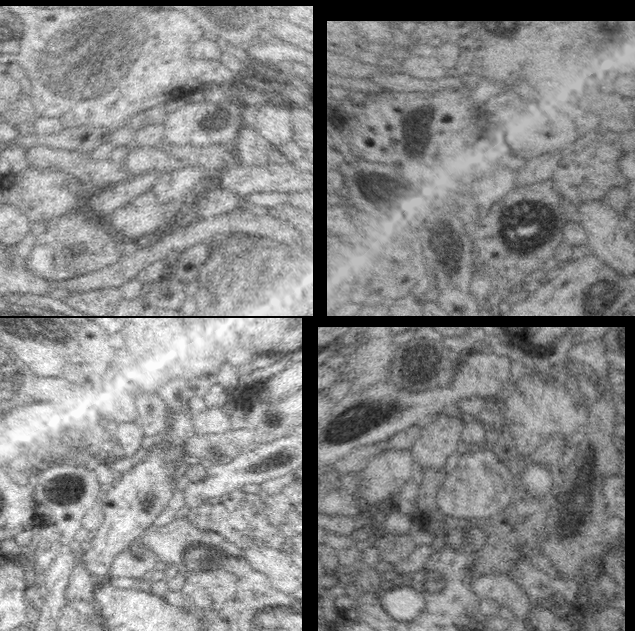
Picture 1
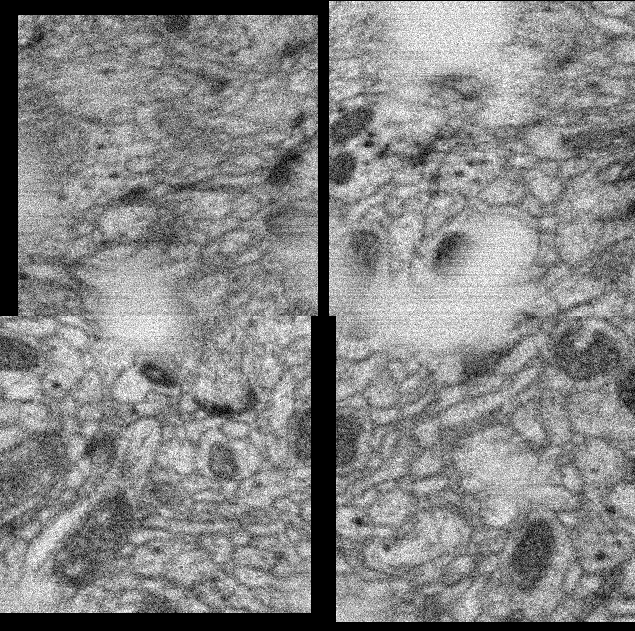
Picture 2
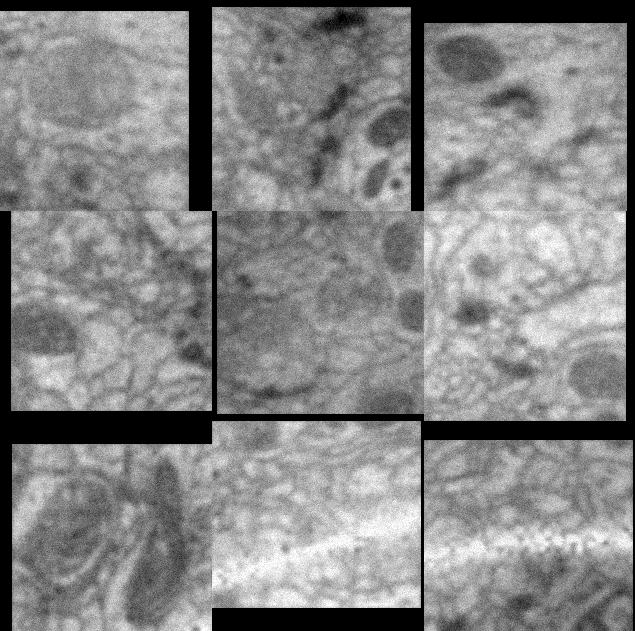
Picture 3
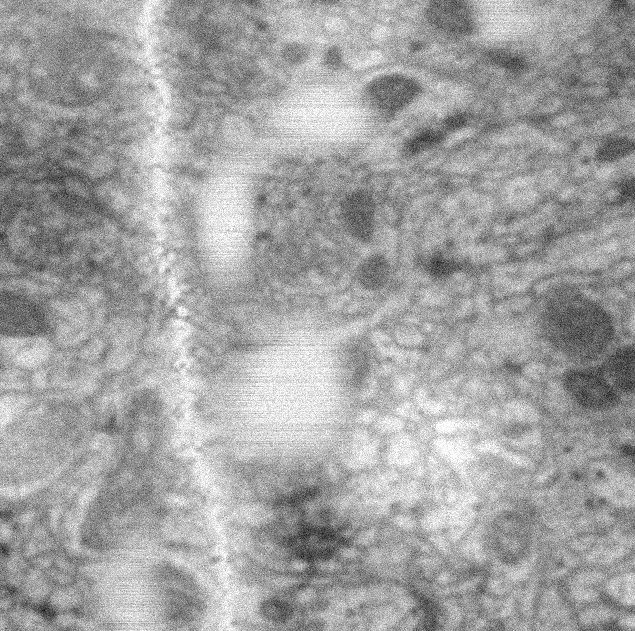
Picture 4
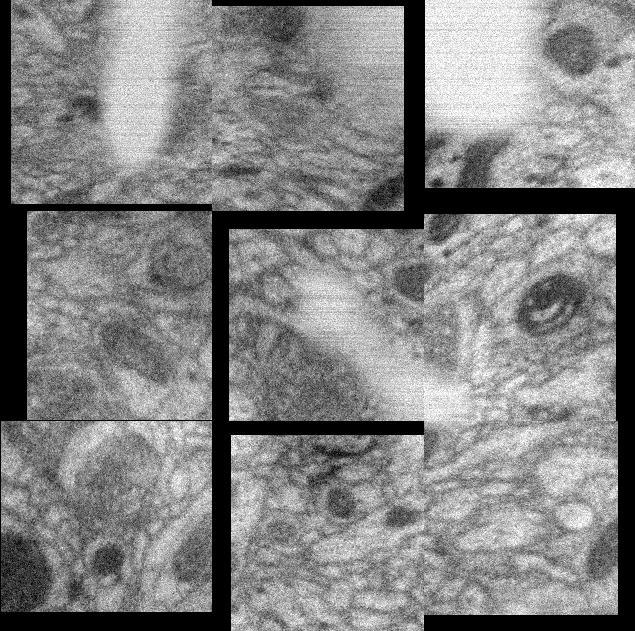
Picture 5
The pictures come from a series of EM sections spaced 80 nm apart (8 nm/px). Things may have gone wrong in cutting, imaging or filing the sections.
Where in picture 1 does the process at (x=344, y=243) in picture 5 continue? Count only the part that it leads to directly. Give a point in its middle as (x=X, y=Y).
(x=273, y=124)

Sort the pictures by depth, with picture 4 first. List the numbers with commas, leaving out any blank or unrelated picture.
4, 3, 2, 5, 1

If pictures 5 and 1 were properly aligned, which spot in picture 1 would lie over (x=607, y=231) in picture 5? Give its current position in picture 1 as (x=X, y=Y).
(x=574, y=164)

